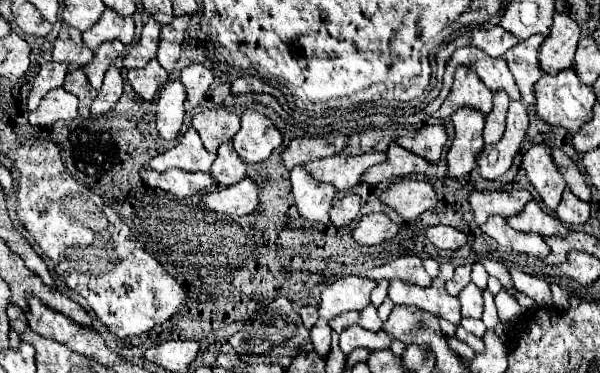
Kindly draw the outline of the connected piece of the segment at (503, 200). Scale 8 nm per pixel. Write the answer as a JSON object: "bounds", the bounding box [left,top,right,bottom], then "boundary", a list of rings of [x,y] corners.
{"bounds":[468,190,530,224],"boundary":[[[512,190],[512,192],[472,192],[468,202],[470,208],[474,212],[474,220],[476,224],[484,224],[484,220],[488,220],[488,216],[502,216],[508,218],[516,212],[520,212],[520,208],[524,208],[524,204],[530,200],[530,192],[528,190]]]}

